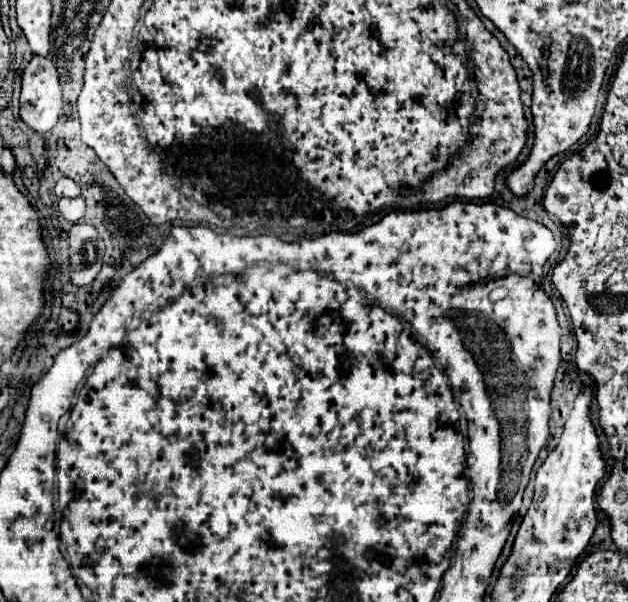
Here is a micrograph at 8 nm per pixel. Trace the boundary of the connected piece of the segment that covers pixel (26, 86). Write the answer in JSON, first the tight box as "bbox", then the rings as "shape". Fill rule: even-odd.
{"bbox":[19,57,63,133],"shape":[[[33,57],[23,71],[23,85],[19,97],[19,117],[37,133],[55,127],[63,93],[55,63],[47,57]]]}

